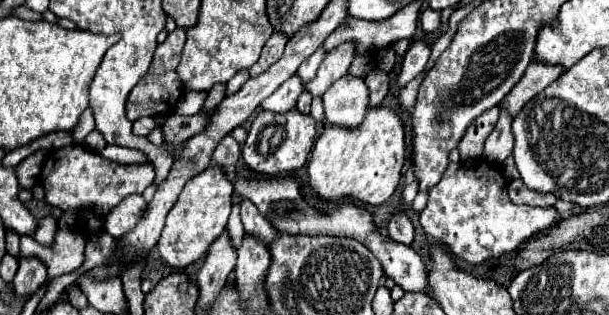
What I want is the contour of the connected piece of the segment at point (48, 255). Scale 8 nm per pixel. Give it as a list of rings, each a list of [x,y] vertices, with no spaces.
[[[78,230],[56,232],[50,246],[40,246],[30,235],[20,235],[21,256],[38,256],[48,266],[48,276],[56,278],[80,268],[84,258],[84,236]]]

